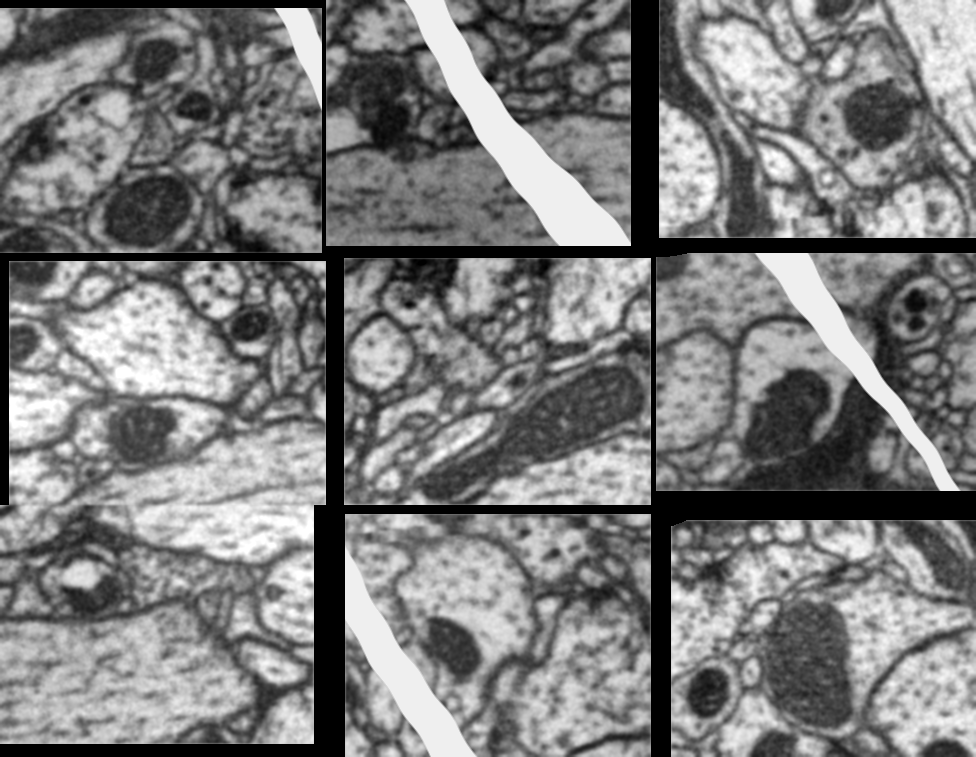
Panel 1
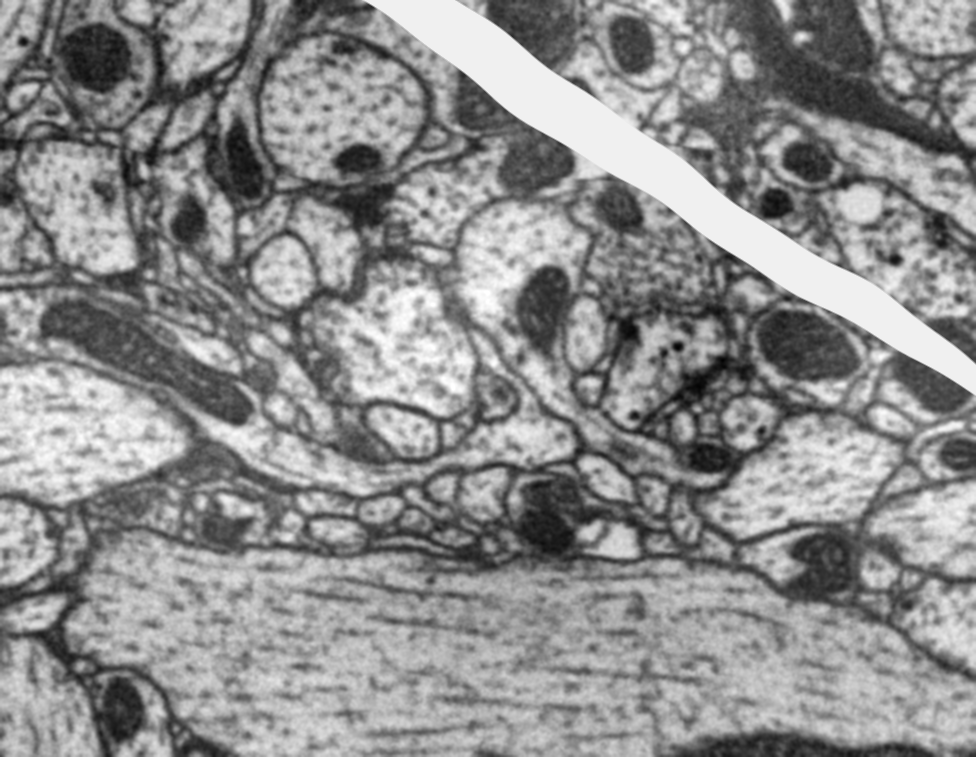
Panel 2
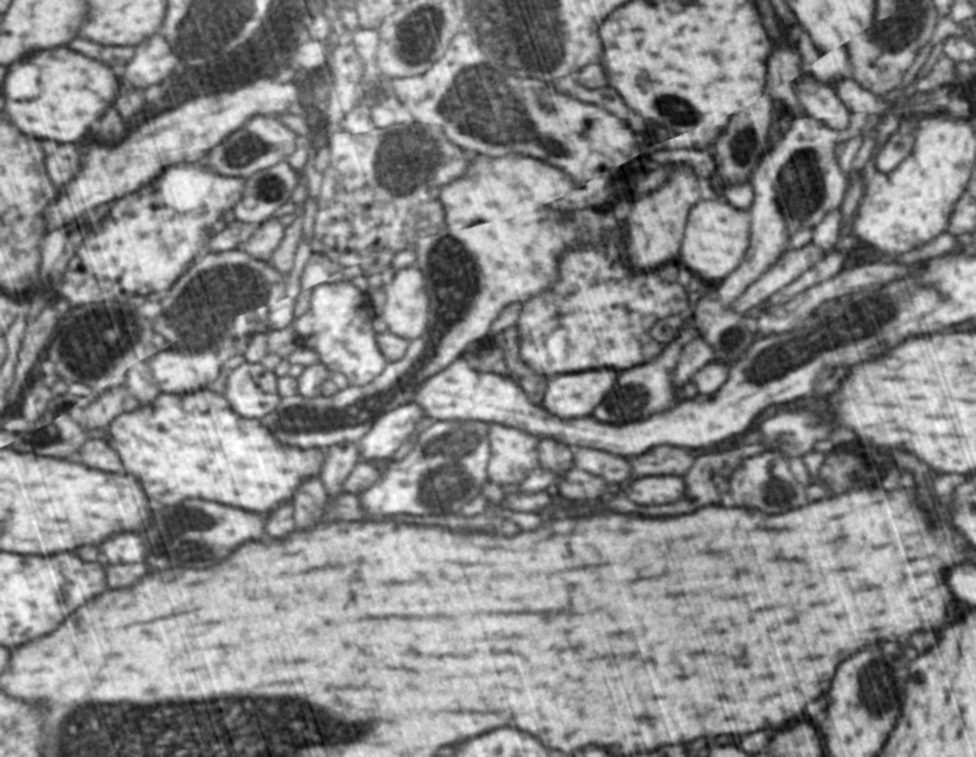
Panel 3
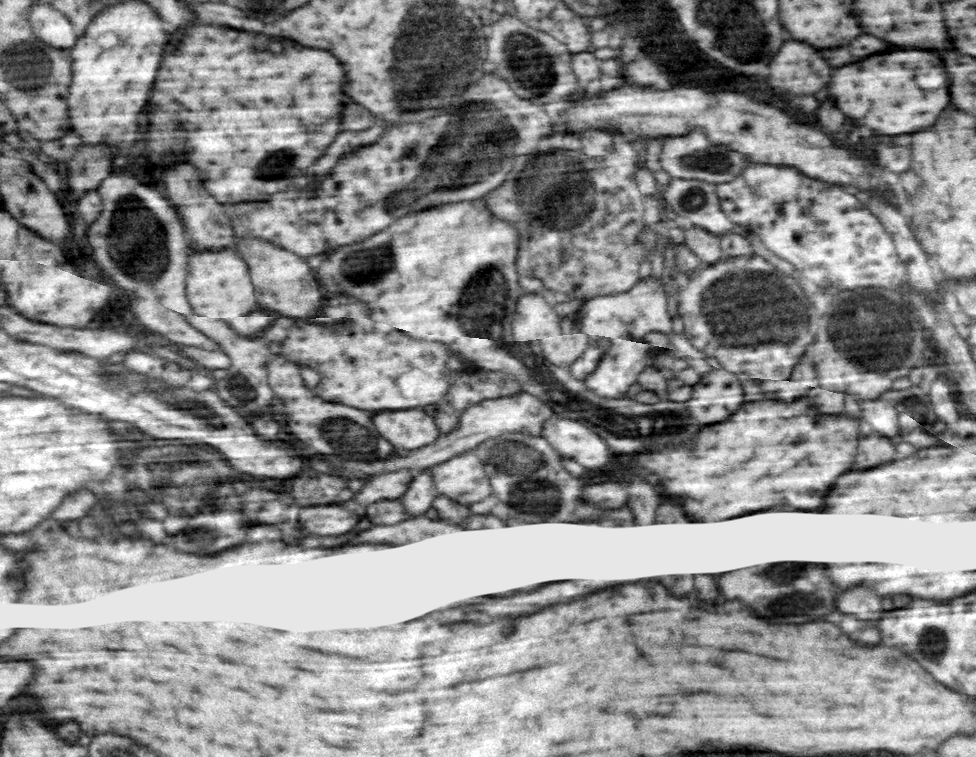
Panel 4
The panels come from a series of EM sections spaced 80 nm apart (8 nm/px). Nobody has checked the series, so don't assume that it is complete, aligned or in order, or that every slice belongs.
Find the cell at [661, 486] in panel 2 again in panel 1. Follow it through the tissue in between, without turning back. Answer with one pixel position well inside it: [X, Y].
[310, 339]

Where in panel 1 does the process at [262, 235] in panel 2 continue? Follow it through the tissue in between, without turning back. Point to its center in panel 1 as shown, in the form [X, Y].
[459, 361]

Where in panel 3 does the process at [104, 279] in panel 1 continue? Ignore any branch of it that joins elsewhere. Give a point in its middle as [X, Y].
[97, 416]

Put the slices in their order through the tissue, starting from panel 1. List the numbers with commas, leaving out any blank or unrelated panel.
1, 2, 3, 4

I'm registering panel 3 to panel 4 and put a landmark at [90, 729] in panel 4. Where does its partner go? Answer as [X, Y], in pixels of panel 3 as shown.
[907, 649]

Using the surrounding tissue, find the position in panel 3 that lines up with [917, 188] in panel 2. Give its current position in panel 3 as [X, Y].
[129, 174]

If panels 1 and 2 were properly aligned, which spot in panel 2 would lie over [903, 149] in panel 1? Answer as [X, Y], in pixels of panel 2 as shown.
[71, 88]

